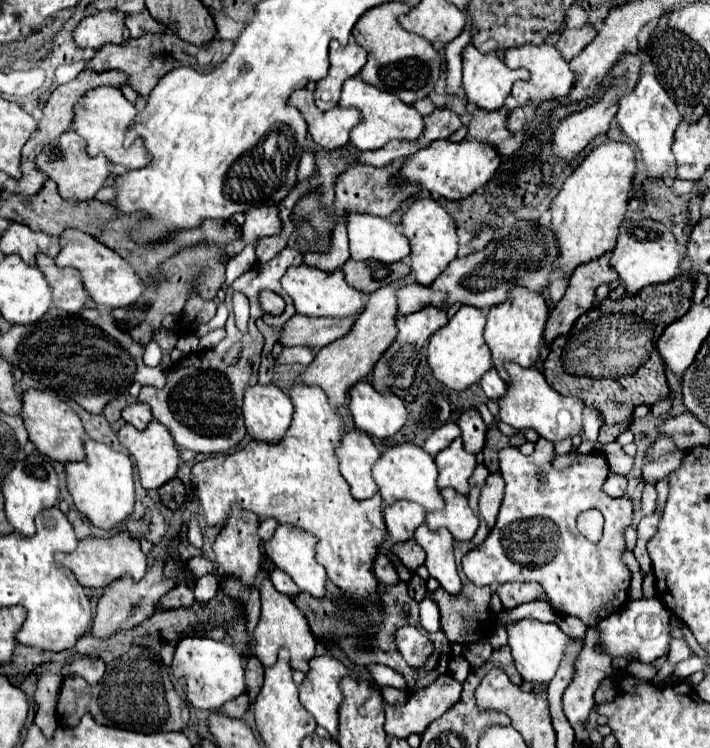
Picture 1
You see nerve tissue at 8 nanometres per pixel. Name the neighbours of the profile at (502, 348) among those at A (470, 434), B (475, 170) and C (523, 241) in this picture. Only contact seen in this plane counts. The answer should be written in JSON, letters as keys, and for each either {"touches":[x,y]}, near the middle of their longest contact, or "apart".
{"A":"apart","B":"apart","C":{"touches":[509,295]}}

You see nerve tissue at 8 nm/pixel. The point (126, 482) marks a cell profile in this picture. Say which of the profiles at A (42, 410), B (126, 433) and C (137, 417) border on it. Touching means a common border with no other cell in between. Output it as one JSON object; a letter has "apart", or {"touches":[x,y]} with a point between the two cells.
{"A":{"touches":[84,453]},"B":{"touches":[130,457]},"C":"apart"}

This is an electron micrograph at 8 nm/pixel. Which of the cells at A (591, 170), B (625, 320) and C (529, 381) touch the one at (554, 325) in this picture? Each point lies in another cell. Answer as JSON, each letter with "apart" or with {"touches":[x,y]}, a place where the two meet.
{"A":{"touches":[588,262]},"B":{"touches":[571,327]},"C":"apart"}

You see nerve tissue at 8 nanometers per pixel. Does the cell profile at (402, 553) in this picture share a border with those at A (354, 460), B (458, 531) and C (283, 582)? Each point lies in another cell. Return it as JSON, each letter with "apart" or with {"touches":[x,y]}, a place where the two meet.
{"A":"apart","B":"apart","C":"apart"}

